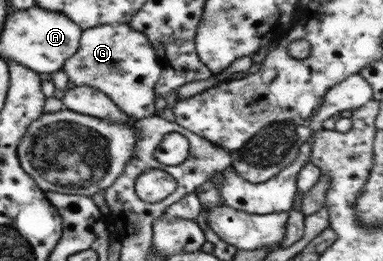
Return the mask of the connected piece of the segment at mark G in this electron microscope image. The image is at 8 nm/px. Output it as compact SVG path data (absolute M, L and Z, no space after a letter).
M103 24L82 30L80 44L77 51L65 60L62 70L65 71L69 83L73 85L90 85L99 92L103 92L113 103L133 120L140 120L144 117L157 115L155 113L155 90L157 80L160 78L163 67L159 55L144 33L135 31L129 24Z

